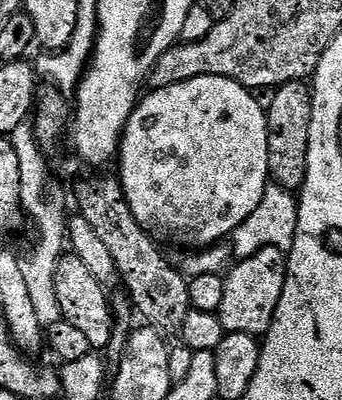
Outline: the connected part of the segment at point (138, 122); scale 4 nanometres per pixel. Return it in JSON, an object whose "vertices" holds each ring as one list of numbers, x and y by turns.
{"vertices":[[216,75,193,77,184,83,174,83,172,87,155,87,152,92,152,95,144,94,135,104,135,112,127,119,127,128,123,130,120,140,119,162,121,161,122,172,120,171,119,178,124,195,140,225,151,233,159,231,160,240,172,239,175,243,195,247,191,249,206,249,232,236,262,201,264,188,269,183,267,152,271,148,271,141,267,129,268,112,251,96,254,94,248,88,242,87,237,81]]}

